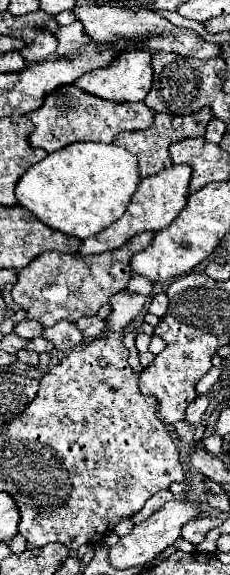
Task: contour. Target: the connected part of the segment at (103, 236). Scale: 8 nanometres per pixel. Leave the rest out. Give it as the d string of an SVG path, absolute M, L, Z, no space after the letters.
M173 165L153 177L145 177L139 183L139 189L133 193L131 203L127 207L127 211L123 213L121 219L117 219L113 225L105 227L103 231L99 231L97 235L85 239L81 243L79 255L97 255L97 253L105 253L105 251L113 251L117 247L123 247L133 235L143 233L143 231L161 231L165 229L183 209L185 201L187 201L187 187L189 187L189 179L191 179L191 167L189 165Z

